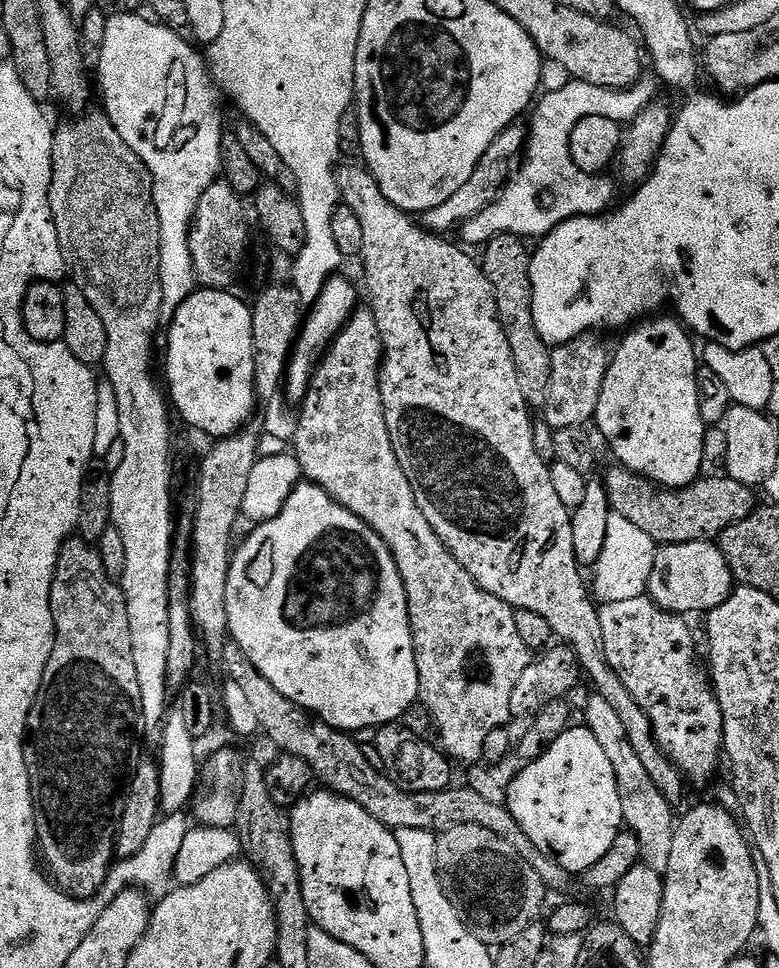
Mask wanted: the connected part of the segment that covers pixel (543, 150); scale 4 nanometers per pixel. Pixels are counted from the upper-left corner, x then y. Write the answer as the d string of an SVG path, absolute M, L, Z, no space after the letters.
M641 75L631 88L590 86L588 82L573 79L566 86L562 86L562 90L544 92L530 112L532 125L527 125L526 128L526 147L522 153L522 163L504 185L496 201L486 210L482 210L482 214L460 225L459 239L465 245L483 246L503 235L543 238L550 234L550 230L570 218L598 216L609 211L613 207L612 199L616 196L611 182L607 180L607 175L578 170L570 154L570 134L574 134L574 126L578 126L582 118L601 116L622 126L638 118L645 106L657 99L657 81L649 76Z

